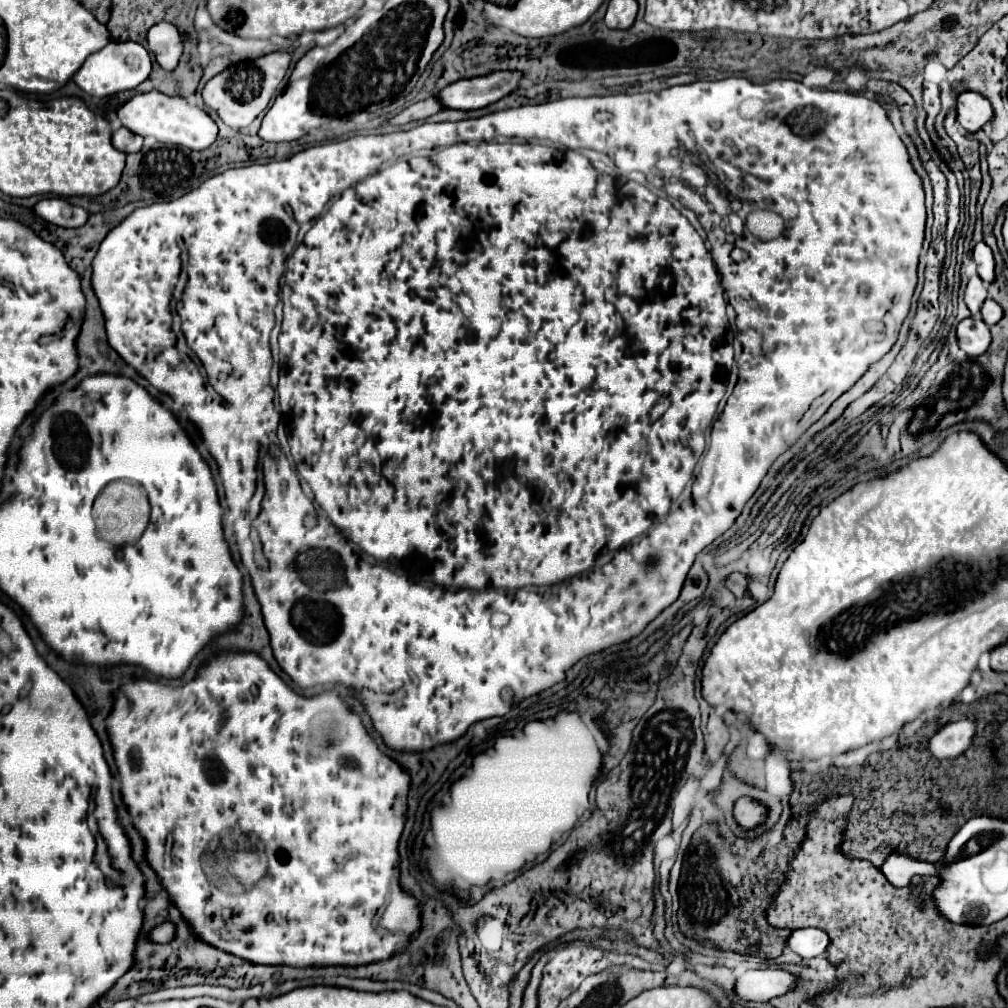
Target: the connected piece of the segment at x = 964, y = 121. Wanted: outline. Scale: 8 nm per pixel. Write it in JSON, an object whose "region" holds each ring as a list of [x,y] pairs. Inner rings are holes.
{"region":[[[961,93],[957,97],[957,119],[969,133],[979,131],[993,117],[991,103],[979,93]]]}

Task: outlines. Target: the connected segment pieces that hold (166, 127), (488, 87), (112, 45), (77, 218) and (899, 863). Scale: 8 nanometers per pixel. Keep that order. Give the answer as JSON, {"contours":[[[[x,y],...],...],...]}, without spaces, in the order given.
{"contours":[[[[159,91],[135,95],[123,107],[119,107],[117,117],[123,127],[139,133],[141,137],[155,137],[157,141],[183,145],[193,151],[203,151],[217,139],[217,123],[203,109],[189,105],[183,97],[169,97]]],[[[493,71],[483,77],[451,83],[439,93],[439,99],[447,109],[481,109],[513,93],[521,79],[521,71]]],[[[109,41],[101,51],[87,57],[83,67],[75,73],[73,81],[91,97],[109,97],[127,89],[135,89],[139,83],[143,83],[151,73],[151,57],[147,49],[133,41]]],[[[51,197],[51,199],[41,199],[33,211],[45,219],[47,223],[61,225],[61,227],[81,227],[87,221],[87,211],[67,203],[61,197]]],[[[887,855],[881,871],[895,887],[909,885],[913,875],[937,875],[935,863],[911,859],[905,855]]]]}

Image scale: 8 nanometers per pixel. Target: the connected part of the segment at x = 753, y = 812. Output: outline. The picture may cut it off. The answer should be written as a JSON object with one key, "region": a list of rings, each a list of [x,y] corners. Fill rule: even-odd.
{"region":[[[751,797],[737,799],[735,807],[733,807],[733,817],[735,817],[737,825],[741,825],[741,829],[745,829],[745,831],[759,827],[767,819],[767,813],[769,813],[769,809]]]}

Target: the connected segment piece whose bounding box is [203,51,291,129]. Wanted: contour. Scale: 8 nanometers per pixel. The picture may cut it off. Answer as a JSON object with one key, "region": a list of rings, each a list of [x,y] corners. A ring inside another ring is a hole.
{"region":[[[277,51],[269,53],[265,57],[259,57],[255,61],[243,61],[237,65],[231,65],[223,73],[215,75],[203,89],[203,101],[207,107],[217,111],[217,115],[223,119],[225,125],[233,129],[243,129],[253,123],[253,119],[269,105],[277,85],[285,77],[285,71],[289,69],[291,55]]]}

